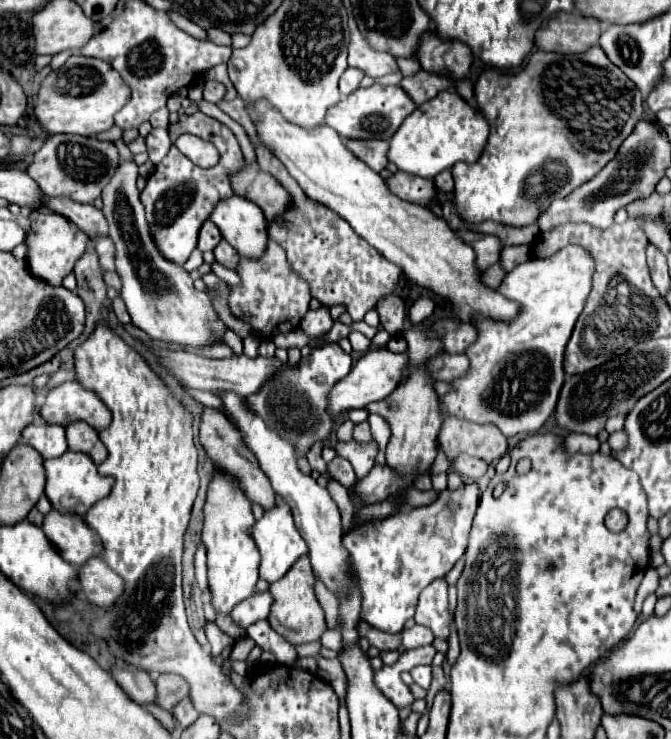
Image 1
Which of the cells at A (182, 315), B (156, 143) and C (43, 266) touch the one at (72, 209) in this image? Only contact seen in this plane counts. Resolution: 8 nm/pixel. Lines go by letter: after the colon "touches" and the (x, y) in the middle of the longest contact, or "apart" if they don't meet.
A: touches (106, 221)
B: apart
C: touches (67, 220)

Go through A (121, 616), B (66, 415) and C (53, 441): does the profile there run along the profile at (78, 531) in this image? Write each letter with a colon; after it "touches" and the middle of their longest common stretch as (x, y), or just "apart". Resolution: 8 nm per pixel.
A: touches (96, 533)
B: apart
C: apart

